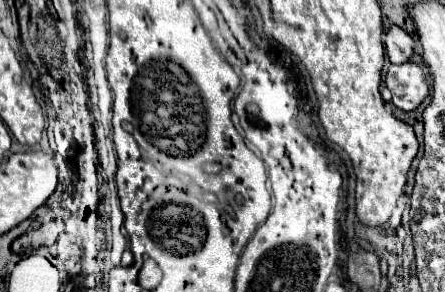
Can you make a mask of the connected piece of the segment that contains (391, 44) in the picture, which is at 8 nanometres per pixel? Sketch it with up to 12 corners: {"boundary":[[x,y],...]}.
{"boundary":[[397,25],[385,33],[385,51],[393,65],[411,61],[413,35]]}

